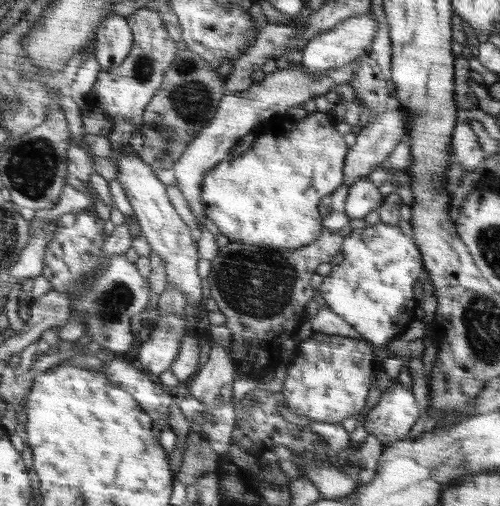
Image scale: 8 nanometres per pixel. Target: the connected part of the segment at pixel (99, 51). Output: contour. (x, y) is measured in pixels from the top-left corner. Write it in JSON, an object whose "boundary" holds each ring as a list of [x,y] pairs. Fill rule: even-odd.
{"boundary":[[[108,16],[99,25],[93,44],[92,54],[100,65],[100,69],[114,69],[121,66],[129,56],[133,46],[133,33],[124,16]]]}

